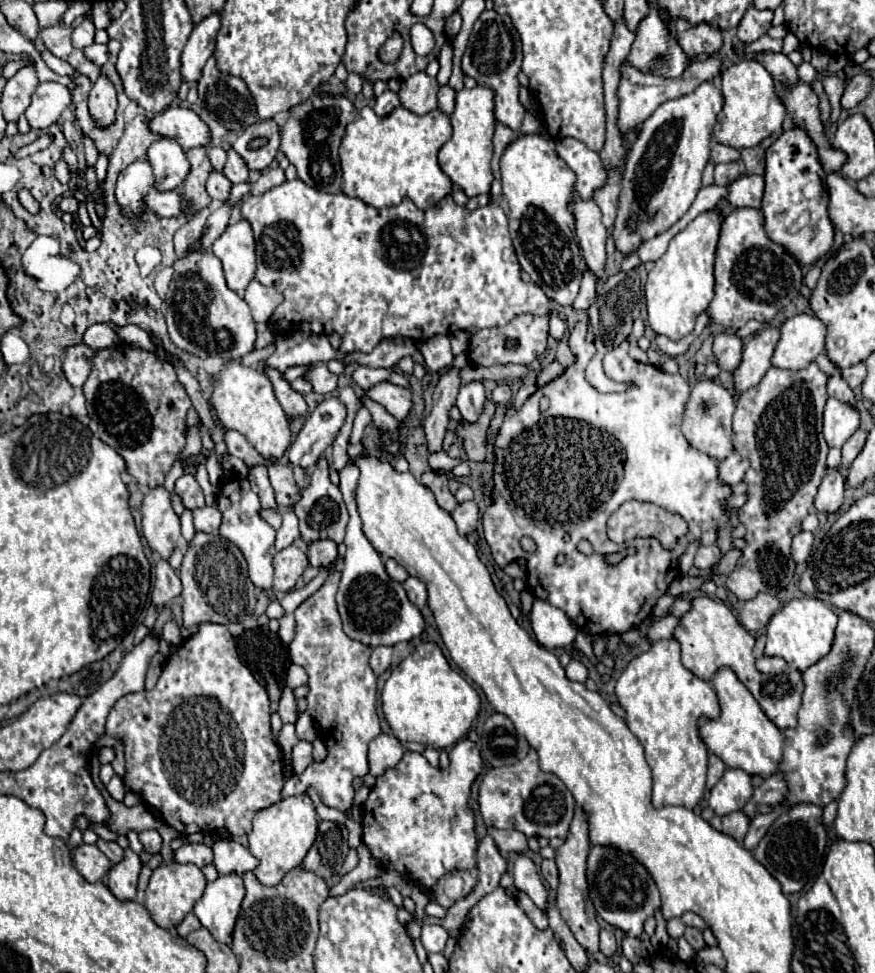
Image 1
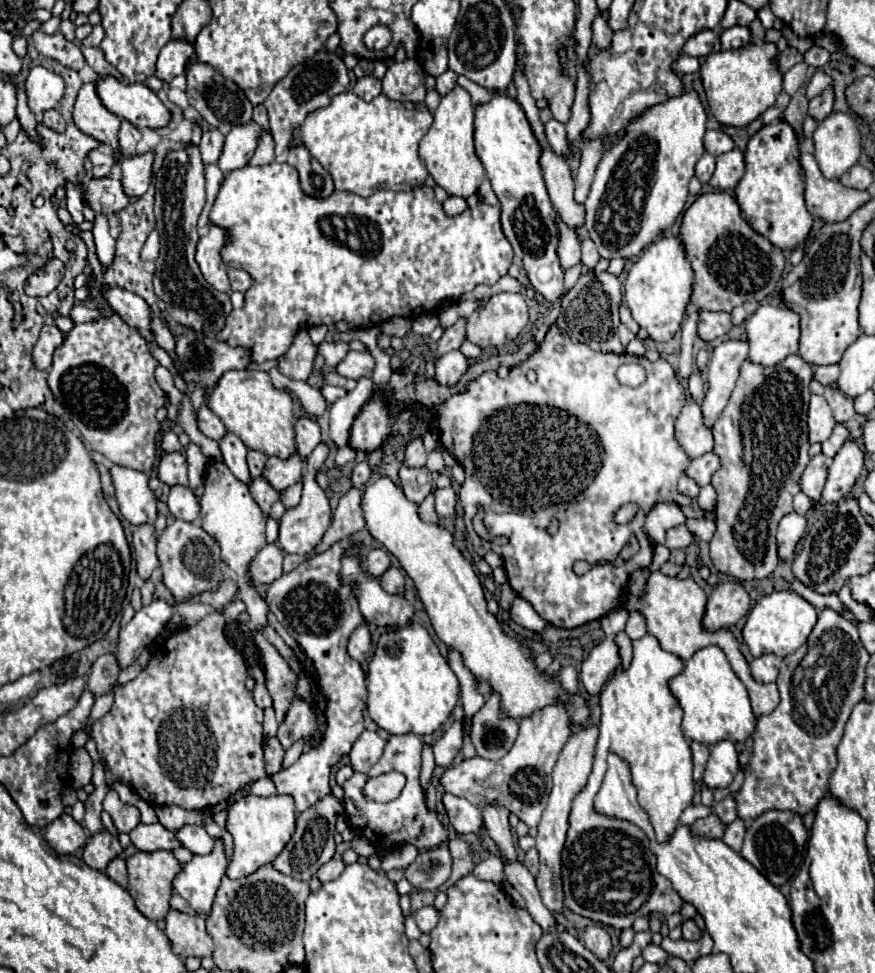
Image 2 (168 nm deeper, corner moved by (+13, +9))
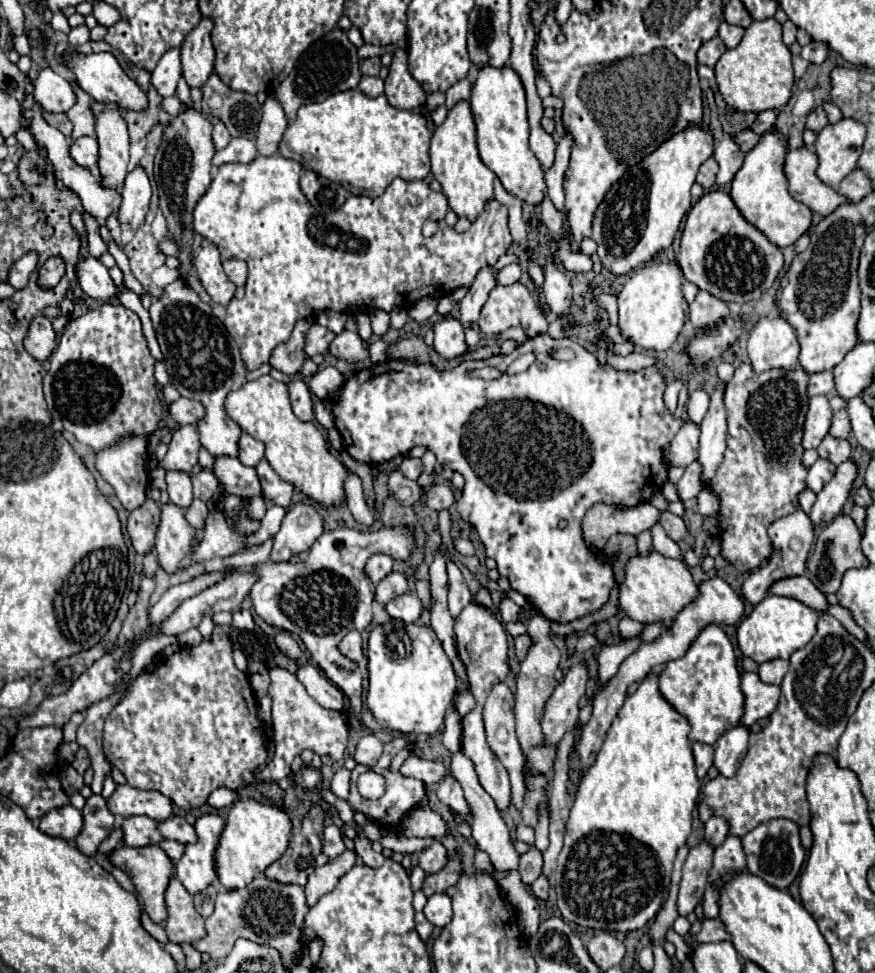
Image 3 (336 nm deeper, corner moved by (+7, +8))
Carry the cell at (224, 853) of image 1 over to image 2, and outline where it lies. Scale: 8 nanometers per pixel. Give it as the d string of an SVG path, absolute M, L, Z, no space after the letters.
M196 824L184 826L176 830L176 836L182 842L182 846L186 846L192 854L204 856L214 850L214 838L204 830L204 826L196 826Z

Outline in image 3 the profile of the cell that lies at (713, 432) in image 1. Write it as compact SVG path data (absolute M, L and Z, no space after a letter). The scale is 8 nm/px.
M684 423L676 437L670 441L668 449L668 465L678 465L686 467L698 457L698 437L700 429L694 423Z

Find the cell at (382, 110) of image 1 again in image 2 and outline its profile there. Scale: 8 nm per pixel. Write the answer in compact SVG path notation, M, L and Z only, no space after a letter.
M364 76L364 78L360 78L360 80L356 82L354 92L356 92L362 100L370 102L372 98L376 98L376 96L382 92L382 84L380 84L380 80L374 78L374 76Z

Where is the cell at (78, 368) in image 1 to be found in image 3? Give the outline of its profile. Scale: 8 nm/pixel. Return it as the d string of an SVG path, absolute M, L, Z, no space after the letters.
M36 315L30 321L28 333L24 337L24 349L38 361L44 361L56 347L56 333L52 321L44 315Z

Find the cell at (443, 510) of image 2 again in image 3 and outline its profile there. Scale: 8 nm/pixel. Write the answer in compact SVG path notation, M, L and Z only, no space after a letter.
M434 483L426 491L426 507L442 511L454 503L454 493L446 483Z

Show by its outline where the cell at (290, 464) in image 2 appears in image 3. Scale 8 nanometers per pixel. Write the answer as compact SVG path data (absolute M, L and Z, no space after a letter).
M262 459L256 467L256 473L260 477L262 483L262 497L268 505L280 505L280 507L288 507L292 493L294 493L294 485L282 481L274 469L268 465L266 459Z

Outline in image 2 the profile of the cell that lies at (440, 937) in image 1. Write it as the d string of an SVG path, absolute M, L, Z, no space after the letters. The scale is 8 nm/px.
M434 906L420 908L420 910L414 914L414 920L416 920L420 932L424 932L424 934L428 934L428 932L438 924L438 918L440 918L440 912L438 912Z

